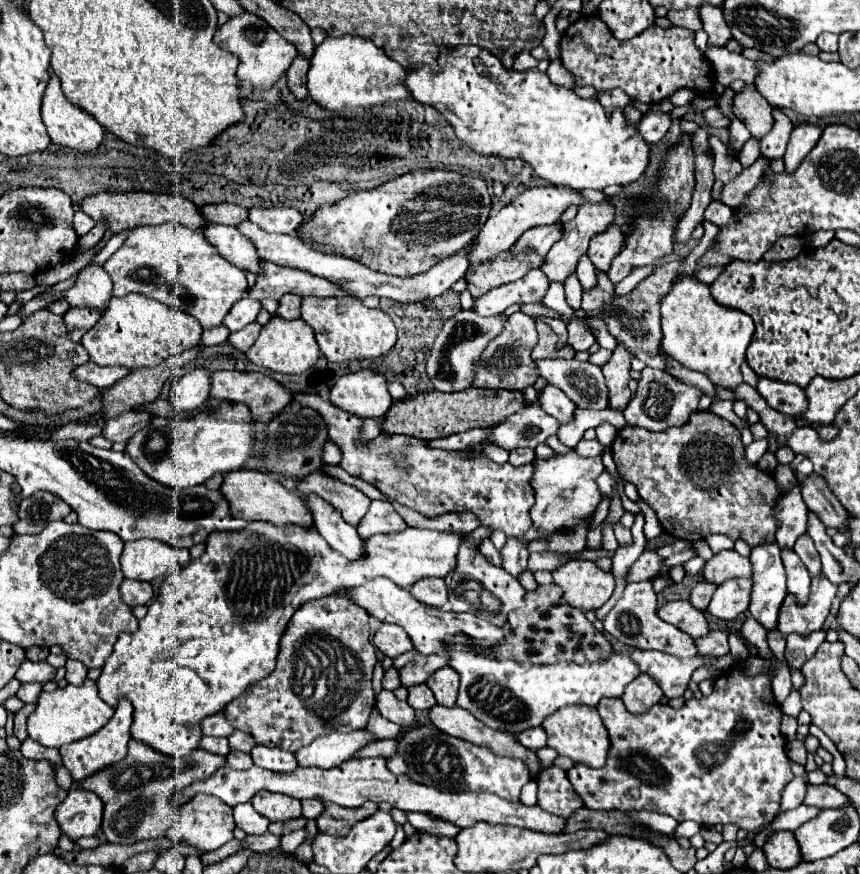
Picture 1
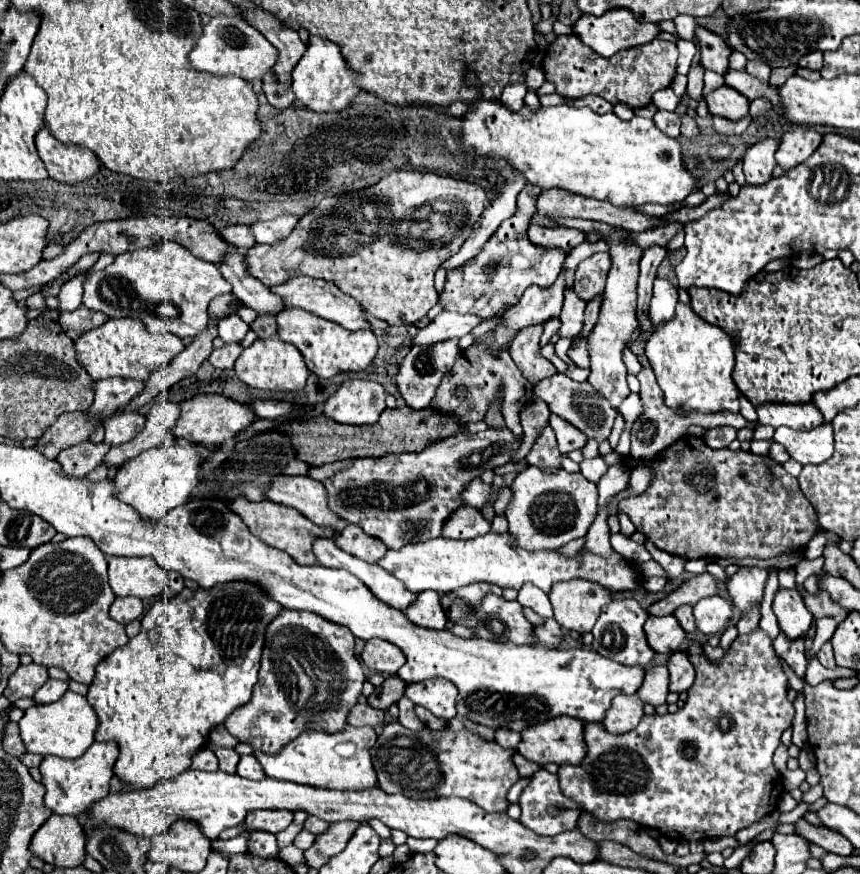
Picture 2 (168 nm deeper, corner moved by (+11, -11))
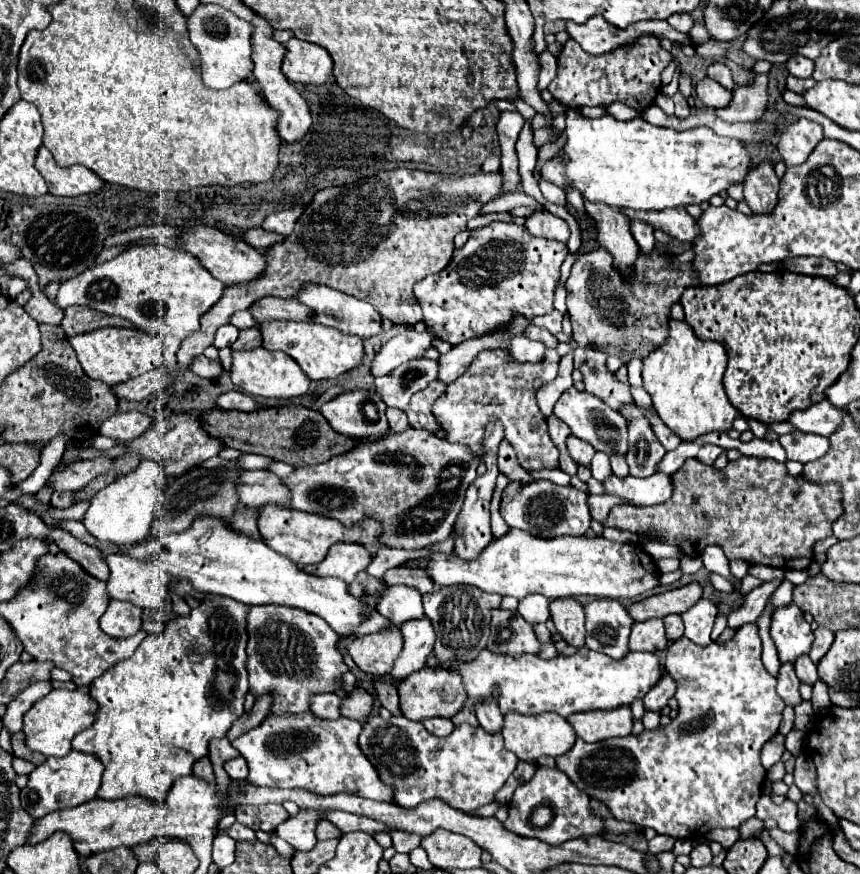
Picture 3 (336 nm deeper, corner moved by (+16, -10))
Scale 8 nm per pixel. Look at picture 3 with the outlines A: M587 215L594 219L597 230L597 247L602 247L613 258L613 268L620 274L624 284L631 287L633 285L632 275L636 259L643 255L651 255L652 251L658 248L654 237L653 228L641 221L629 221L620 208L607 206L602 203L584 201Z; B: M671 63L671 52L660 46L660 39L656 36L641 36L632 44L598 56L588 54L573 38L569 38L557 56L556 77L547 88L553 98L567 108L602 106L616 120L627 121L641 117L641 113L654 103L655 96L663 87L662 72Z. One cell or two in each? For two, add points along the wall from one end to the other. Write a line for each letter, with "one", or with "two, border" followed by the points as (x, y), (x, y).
A: two, border (630, 221), (631, 234), (641, 253)
B: two, border (606, 107), (614, 101), (621, 101), (640, 113)

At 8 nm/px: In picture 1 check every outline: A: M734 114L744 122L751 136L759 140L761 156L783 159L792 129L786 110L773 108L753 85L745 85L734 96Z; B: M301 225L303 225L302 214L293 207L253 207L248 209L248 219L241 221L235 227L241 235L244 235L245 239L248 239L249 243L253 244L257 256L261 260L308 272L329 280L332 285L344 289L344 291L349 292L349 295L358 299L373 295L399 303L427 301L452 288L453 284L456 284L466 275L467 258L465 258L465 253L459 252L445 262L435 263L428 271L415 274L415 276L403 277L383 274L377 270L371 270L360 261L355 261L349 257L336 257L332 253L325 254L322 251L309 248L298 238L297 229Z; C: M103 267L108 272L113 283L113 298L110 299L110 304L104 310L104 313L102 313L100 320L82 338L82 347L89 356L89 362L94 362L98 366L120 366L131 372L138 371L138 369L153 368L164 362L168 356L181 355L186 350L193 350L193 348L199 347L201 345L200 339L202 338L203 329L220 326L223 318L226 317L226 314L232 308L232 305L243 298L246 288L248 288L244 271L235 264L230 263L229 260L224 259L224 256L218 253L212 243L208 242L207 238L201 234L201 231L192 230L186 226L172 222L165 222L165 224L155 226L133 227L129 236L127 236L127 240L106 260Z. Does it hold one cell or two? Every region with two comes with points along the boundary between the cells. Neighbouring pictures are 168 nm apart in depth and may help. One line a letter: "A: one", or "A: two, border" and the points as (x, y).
A: two, border (773, 108), (773, 126), (759, 140)
B: two, border (248, 219), (261, 229), (269, 232), (297, 235)
C: two, border (113, 297), (124, 295), (130, 291), (142, 293), (175, 309), (189, 313), (203, 328)

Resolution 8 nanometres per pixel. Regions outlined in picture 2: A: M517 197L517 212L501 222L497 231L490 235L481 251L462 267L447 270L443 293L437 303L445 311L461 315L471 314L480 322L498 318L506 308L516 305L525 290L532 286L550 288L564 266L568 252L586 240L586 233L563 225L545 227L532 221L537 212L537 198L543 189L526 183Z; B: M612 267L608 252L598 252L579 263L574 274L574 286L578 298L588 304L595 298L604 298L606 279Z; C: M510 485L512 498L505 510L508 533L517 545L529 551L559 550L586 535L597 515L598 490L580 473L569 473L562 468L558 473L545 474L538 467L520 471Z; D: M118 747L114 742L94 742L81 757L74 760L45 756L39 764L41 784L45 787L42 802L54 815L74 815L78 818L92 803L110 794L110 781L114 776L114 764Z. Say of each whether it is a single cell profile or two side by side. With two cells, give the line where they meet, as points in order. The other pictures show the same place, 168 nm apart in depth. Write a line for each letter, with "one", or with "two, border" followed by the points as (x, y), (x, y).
A: two, border (531, 220), (527, 227), (527, 236), (533, 243), (545, 247), (559, 247), (567, 252)
B: one
C: one
D: one

